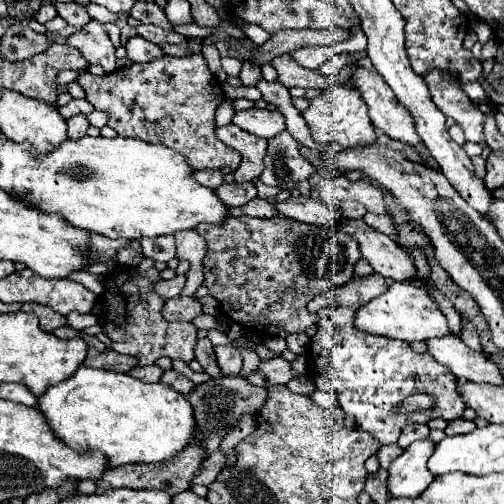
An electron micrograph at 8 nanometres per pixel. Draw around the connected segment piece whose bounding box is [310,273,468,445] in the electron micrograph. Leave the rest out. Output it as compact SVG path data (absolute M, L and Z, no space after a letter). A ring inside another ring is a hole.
M370 273L362 279L352 279L342 287L334 287L338 293L326 309L318 311L318 331L310 343L310 355L316 367L316 387L324 391L334 391L342 409L346 411L346 427L372 433L382 445L392 445L398 441L400 431L408 423L428 423L430 419L442 417L452 421L462 417L466 411L466 403L462 393L458 391L458 381L430 353L414 353L408 343L400 343L396 339L384 339L376 335L362 333L354 325L356 311L366 303L364 293L386 293L388 283L382 275ZM428 391L436 399L436 407L424 413L412 415L396 415L396 407L408 395Z

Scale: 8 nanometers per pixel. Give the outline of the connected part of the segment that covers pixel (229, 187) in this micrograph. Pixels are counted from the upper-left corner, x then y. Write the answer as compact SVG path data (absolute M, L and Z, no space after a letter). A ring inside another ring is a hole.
M224 183L222 187L216 189L216 195L228 207L242 207L256 197L256 185L254 183Z

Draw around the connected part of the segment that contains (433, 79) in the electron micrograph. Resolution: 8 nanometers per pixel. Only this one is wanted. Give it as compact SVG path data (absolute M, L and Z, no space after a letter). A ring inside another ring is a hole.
M446 71L428 73L424 81L428 83L436 107L440 107L440 111L444 111L446 117L452 117L464 129L468 141L484 145L484 133L482 133L484 113L470 103L466 93L462 93L460 83L452 79Z

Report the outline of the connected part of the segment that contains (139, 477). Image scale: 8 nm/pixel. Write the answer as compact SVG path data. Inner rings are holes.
M202 441L192 443L192 447L186 447L184 451L180 451L180 455L174 455L172 459L164 461L164 463L148 463L148 465L120 465L120 467L112 467L104 473L104 477L98 481L98 489L96 493L104 493L108 489L118 489L118 487L128 487L128 489L162 489L168 495L178 495L186 489L190 489L190 481L192 475L198 471L200 463L206 459L204 449L202 449Z

